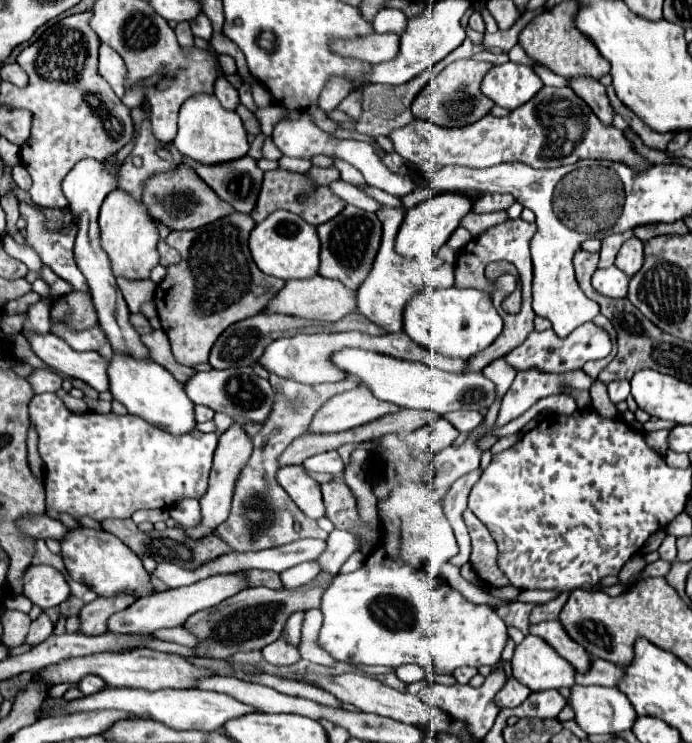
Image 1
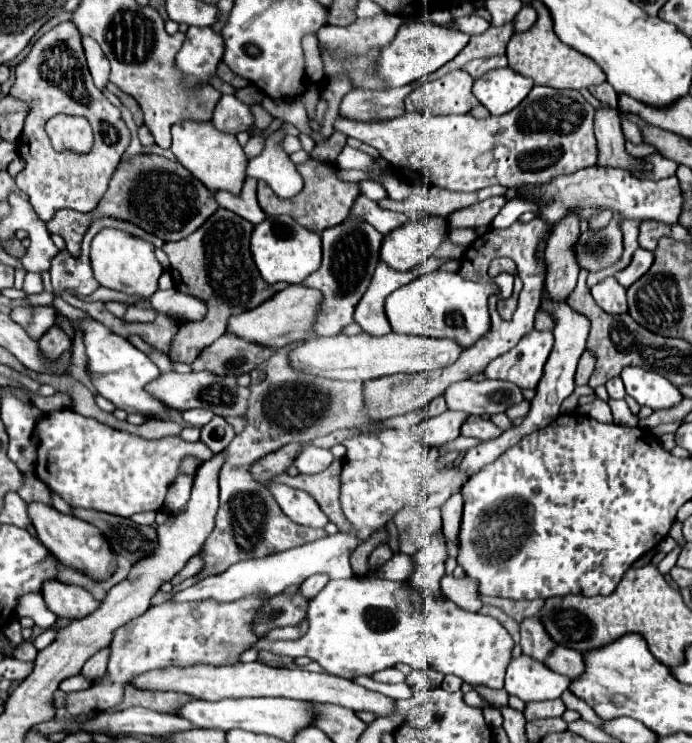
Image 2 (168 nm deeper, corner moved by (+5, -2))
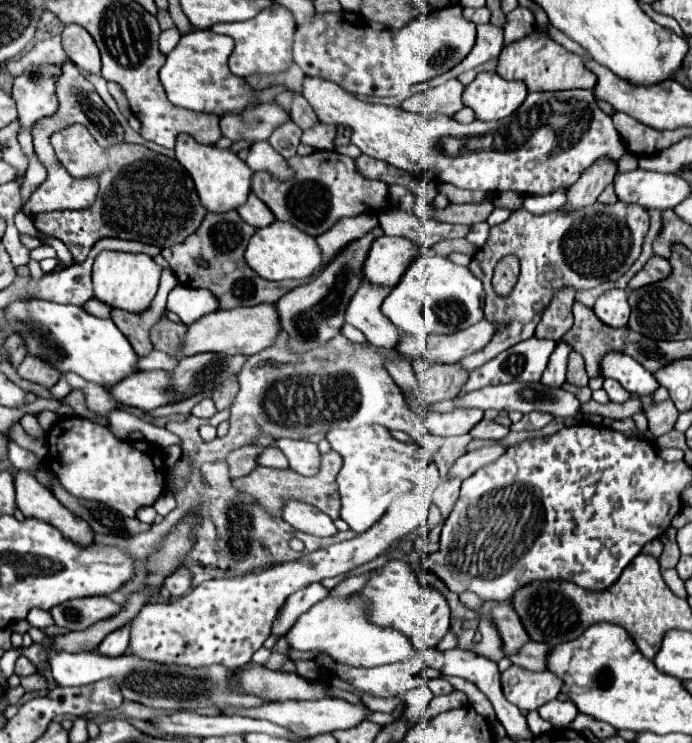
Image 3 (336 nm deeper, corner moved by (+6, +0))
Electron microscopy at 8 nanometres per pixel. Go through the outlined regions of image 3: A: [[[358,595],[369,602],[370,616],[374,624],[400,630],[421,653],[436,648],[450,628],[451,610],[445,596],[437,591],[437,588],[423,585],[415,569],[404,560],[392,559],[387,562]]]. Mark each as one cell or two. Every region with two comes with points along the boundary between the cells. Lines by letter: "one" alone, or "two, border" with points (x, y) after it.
A: one

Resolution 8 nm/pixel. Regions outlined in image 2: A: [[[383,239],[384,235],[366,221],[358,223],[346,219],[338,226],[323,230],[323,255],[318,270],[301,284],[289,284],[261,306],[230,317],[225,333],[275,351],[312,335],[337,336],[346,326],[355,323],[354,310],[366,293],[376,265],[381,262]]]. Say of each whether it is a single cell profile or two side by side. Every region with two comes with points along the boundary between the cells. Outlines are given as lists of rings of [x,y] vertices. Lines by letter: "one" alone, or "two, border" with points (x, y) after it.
A: two, border (300, 284), (313, 287), (320, 293), (320, 301), (311, 326), (311, 331), (314, 334)

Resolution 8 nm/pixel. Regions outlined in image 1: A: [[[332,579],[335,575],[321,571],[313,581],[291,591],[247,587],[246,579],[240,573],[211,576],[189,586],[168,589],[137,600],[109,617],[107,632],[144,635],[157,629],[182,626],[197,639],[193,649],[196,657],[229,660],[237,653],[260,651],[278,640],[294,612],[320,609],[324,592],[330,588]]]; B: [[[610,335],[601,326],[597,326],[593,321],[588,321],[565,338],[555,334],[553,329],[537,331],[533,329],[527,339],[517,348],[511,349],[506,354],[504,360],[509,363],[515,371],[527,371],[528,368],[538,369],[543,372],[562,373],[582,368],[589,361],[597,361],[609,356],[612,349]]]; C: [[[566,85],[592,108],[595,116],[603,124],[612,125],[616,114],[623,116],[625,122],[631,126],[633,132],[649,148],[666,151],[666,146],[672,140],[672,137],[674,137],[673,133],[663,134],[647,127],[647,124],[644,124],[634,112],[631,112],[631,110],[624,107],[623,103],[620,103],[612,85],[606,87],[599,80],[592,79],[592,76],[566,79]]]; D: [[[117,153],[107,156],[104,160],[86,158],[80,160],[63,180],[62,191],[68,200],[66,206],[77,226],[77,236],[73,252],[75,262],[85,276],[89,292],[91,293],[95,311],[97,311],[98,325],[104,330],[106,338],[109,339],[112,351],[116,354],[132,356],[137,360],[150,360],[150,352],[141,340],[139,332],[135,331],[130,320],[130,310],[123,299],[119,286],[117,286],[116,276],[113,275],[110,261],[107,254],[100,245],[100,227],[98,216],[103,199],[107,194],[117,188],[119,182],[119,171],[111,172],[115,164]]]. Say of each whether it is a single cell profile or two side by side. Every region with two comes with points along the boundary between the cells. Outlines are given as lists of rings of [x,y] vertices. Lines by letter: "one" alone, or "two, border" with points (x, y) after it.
A: two, border (248, 587), (237, 591), (213, 606), (196, 611), (182, 625)
B: one
C: two, border (606, 87), (607, 99), (616, 113)
D: one

